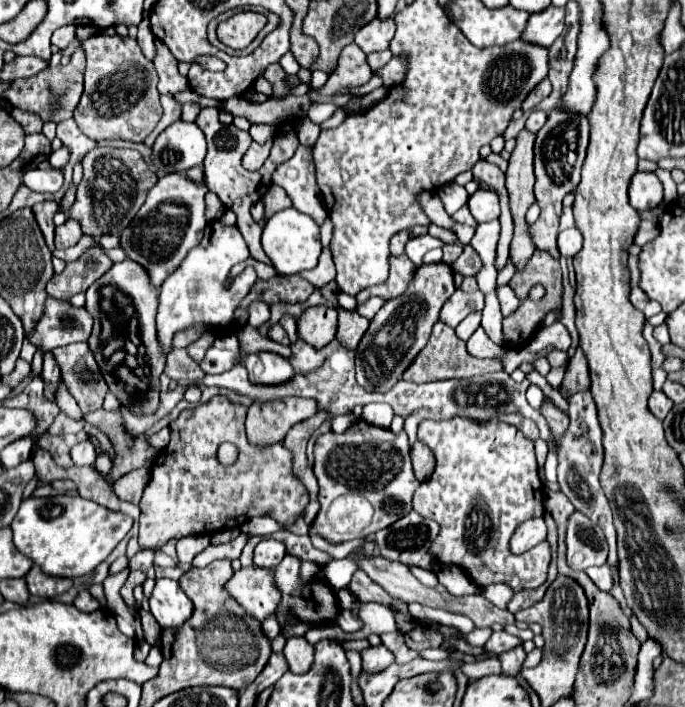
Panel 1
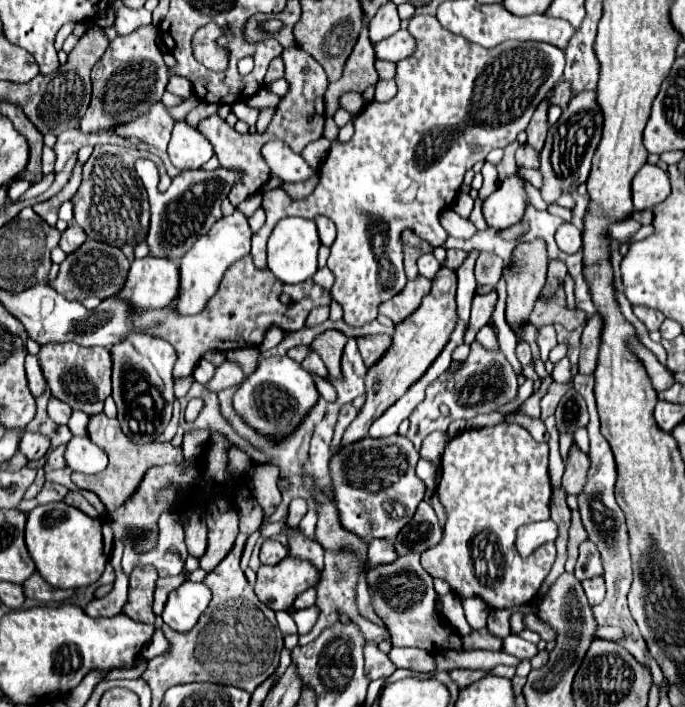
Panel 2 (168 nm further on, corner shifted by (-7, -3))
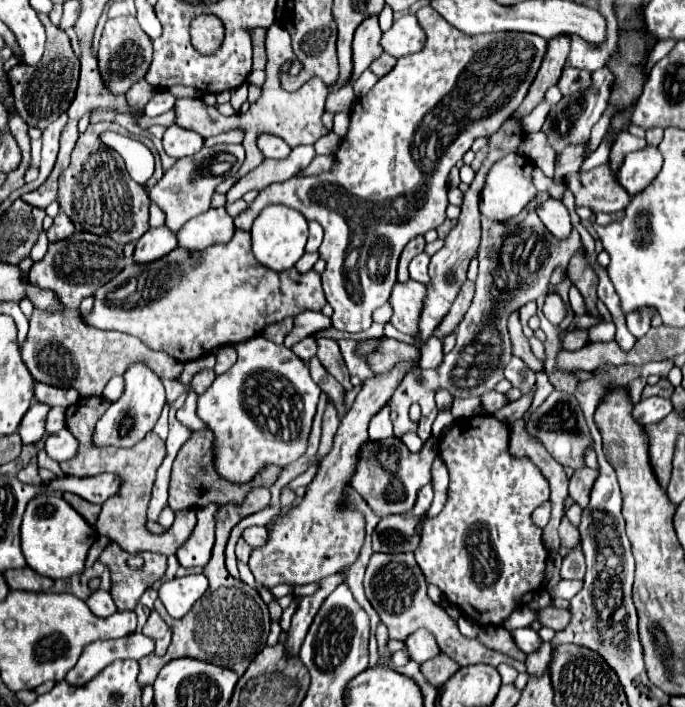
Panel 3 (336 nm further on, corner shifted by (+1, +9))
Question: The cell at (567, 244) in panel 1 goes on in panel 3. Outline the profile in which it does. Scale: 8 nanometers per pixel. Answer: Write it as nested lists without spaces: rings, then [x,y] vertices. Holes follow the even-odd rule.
[[[546,200],[536,208],[536,212],[548,232],[552,232],[552,236],[556,236],[558,240],[564,240],[572,232],[570,212],[560,200]]]

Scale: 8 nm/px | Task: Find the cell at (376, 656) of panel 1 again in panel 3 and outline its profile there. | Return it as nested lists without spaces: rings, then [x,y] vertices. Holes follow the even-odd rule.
[[[426,630],[414,632],[412,636],[408,636],[408,640],[404,640],[404,644],[406,644],[406,654],[410,656],[410,660],[414,660],[418,664],[440,654],[440,648],[438,648],[434,636]]]

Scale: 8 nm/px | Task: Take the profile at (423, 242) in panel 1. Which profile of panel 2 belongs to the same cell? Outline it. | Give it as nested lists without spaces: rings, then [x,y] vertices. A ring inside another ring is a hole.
[[[430,252],[430,254],[424,254],[420,260],[418,260],[418,268],[420,268],[420,274],[424,276],[424,278],[428,278],[428,280],[432,280],[434,276],[436,276],[436,272],[440,270],[440,262],[434,258],[434,254]]]

